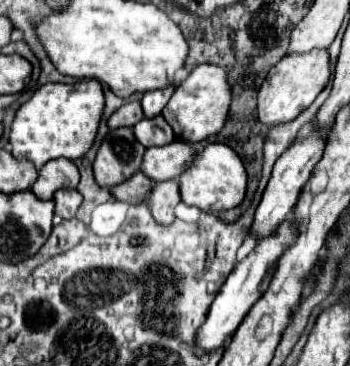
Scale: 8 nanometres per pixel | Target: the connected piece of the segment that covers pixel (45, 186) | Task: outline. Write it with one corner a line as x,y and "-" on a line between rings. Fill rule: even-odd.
54,159
48,161
40,171
38,171
38,179
32,183
30,191
38,197
38,199
52,199
54,191
58,189
74,189
80,181
78,169
72,161
68,159

